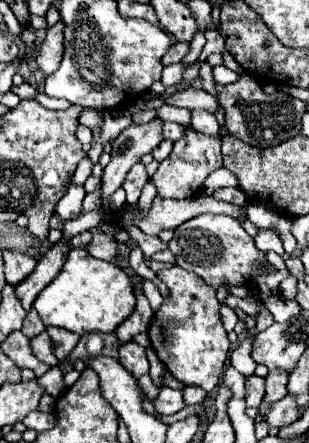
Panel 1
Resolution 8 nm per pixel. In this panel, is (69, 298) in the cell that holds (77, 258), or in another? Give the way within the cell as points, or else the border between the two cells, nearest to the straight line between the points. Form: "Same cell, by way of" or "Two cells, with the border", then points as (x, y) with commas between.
Same cell, by way of (77, 279)

